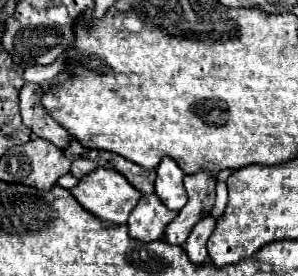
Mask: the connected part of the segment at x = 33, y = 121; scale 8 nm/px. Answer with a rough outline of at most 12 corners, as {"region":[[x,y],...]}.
{"region":[[25,83],[19,93],[23,123],[65,149],[71,135],[41,105],[41,85]]}

